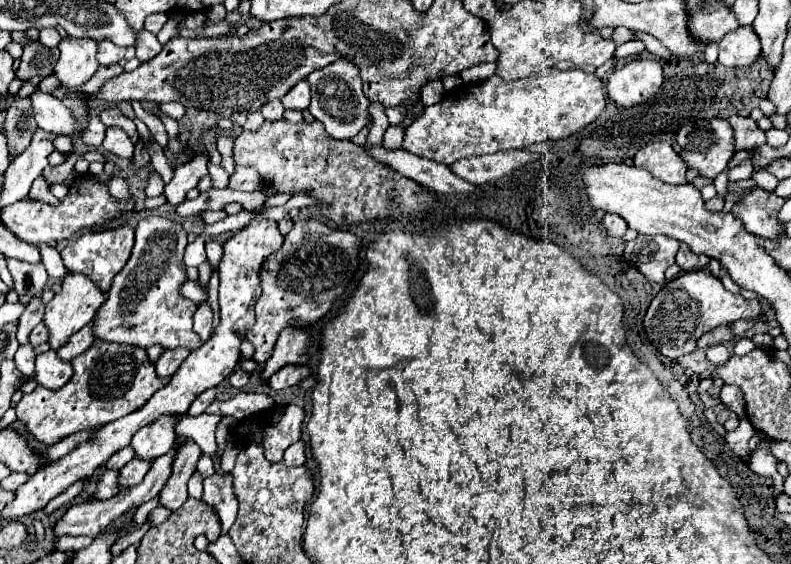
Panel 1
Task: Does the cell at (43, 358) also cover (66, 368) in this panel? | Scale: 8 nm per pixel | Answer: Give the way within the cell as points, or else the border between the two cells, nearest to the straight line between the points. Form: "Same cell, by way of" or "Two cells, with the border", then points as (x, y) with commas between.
Same cell, by way of (54, 366)

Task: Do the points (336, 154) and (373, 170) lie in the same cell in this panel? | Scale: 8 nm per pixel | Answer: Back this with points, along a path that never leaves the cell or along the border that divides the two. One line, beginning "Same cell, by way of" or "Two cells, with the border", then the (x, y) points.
Same cell, by way of (355, 158)

